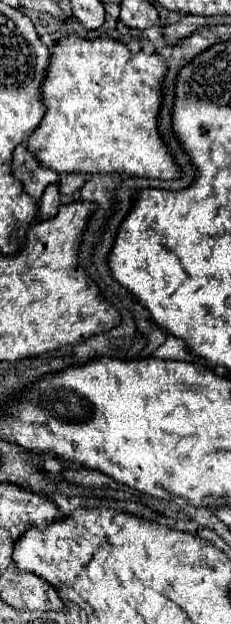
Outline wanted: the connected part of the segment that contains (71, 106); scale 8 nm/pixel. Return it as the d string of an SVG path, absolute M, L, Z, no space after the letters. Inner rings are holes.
M67 35L53 45L49 57L47 75L41 83L41 101L45 105L45 115L39 127L31 133L27 149L35 159L53 169L55 173L119 173L135 177L157 177L175 179L179 169L173 163L167 147L157 133L157 111L161 103L161 79L167 67L159 55L147 55L143 51L131 53L127 45L113 39L81 39L77 35Z

